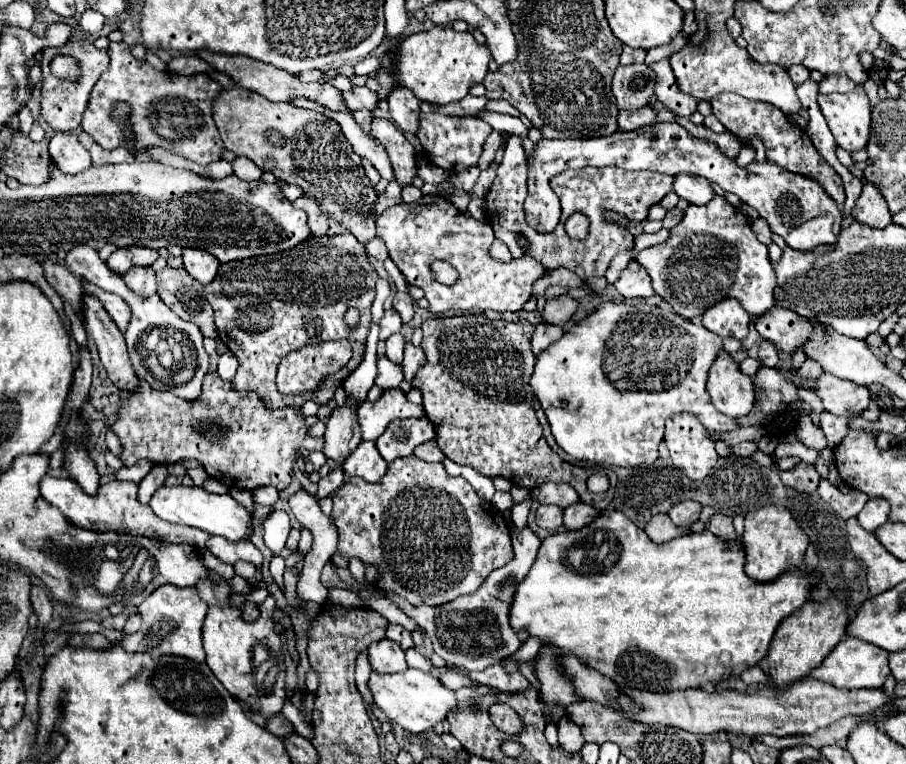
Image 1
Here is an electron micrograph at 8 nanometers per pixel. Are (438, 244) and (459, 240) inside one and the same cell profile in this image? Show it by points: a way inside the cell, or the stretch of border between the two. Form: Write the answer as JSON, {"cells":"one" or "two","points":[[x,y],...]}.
{"cells":"one","points":[[449,243]]}

